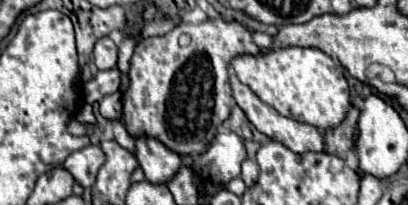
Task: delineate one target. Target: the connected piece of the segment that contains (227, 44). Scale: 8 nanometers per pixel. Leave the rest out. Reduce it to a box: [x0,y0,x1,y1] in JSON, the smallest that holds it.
[123,18,259,156]

